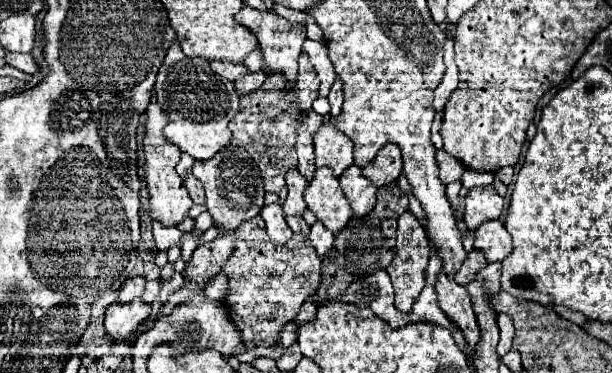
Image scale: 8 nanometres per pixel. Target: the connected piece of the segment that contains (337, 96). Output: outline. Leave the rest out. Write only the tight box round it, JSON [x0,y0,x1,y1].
[329,77,343,117]

